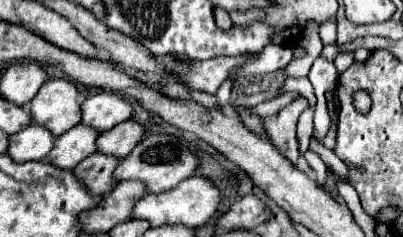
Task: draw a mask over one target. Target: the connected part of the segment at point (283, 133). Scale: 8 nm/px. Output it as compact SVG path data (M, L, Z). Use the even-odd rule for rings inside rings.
M299 95L287 107L283 107L279 113L275 113L271 117L263 117L263 125L265 125L265 133L267 133L269 141L293 165L297 165L297 157L301 155L299 145L297 145L297 137L295 137L295 127L297 127L299 115L307 107L309 107L307 99Z

